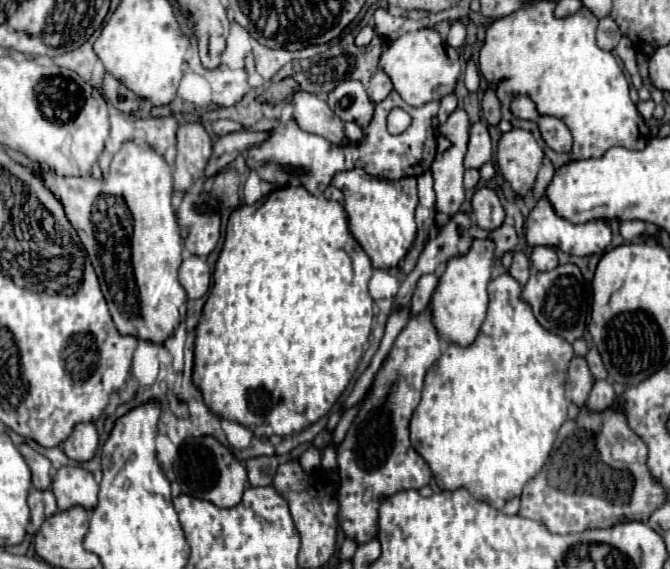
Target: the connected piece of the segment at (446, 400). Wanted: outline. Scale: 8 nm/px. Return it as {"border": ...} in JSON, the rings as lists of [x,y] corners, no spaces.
{"border":[[[503,274],[499,276],[497,280],[491,280],[489,282],[489,310],[487,310],[487,318],[479,330],[479,336],[477,340],[467,346],[467,348],[461,348],[461,346],[455,346],[455,344],[449,344],[445,354],[433,364],[433,368],[427,372],[425,376],[425,386],[423,386],[423,396],[421,396],[421,402],[419,406],[415,408],[413,412],[413,420],[411,420],[411,444],[417,448],[417,452],[421,454],[421,458],[429,464],[433,476],[435,476],[435,482],[441,490],[457,490],[457,488],[467,488],[471,492],[471,496],[475,496],[477,500],[485,500],[489,506],[493,508],[503,508],[507,500],[515,498],[521,494],[523,486],[533,480],[533,476],[537,476],[537,472],[543,468],[545,460],[549,458],[549,452],[553,448],[553,440],[557,438],[557,432],[561,428],[561,424],[567,420],[567,400],[565,400],[565,376],[567,376],[567,366],[569,366],[569,360],[573,358],[573,348],[567,340],[563,340],[561,336],[555,336],[551,332],[547,332],[533,316],[531,312],[531,306],[523,300],[519,300],[519,294],[521,294],[521,284],[509,276],[509,274]]]}

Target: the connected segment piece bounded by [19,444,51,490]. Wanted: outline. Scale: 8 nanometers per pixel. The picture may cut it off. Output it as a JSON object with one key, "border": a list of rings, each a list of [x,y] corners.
{"border":[[[21,444],[19,452],[23,454],[25,462],[31,468],[33,488],[37,488],[37,490],[49,490],[51,488],[51,462],[45,456],[41,456],[39,452],[35,452],[27,444]]]}

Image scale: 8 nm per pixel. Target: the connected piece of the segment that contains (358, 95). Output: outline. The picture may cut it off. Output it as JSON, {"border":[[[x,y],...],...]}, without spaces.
{"border":[[[345,80],[327,98],[329,108],[343,120],[353,120],[359,126],[367,126],[373,116],[373,102],[359,80]]]}

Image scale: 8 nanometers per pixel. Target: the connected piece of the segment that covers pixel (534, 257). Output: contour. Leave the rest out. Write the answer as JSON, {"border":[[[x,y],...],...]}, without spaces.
{"border":[[[537,246],[531,252],[531,264],[539,270],[539,272],[547,272],[559,266],[559,258],[557,252],[553,248],[545,248],[545,246]]]}

